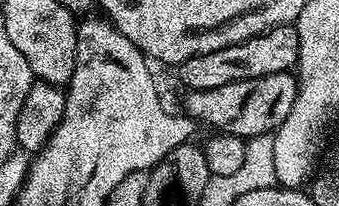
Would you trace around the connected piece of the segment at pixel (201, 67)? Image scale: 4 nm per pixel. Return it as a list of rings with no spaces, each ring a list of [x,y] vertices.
[[[294,25],[269,27],[264,33],[253,35],[248,41],[228,45],[224,49],[216,49],[212,53],[200,53],[196,57],[188,57],[188,61],[177,64],[178,79],[183,83],[183,88],[199,91],[200,89],[220,89],[220,85],[228,85],[232,81],[248,81],[252,77],[268,77],[272,73],[293,72],[298,65],[300,41],[298,29]]]

